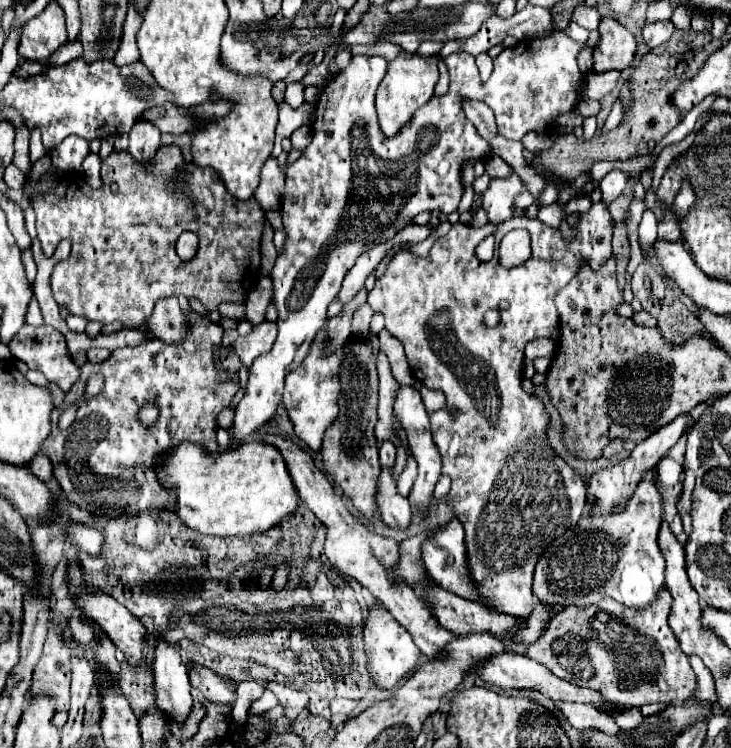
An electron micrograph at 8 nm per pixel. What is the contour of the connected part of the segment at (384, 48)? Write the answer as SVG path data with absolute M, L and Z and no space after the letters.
M382 42L382 44L376 44L376 46L354 46L350 50L352 54L372 54L372 56L384 56L388 62L394 60L402 50L400 46L392 46L388 42Z

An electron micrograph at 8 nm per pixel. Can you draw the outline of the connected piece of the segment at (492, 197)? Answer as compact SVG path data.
M508 174L506 178L494 178L490 180L488 190L484 192L484 204L482 208L488 212L490 224L500 224L512 216L512 200L522 190L520 178L516 174Z

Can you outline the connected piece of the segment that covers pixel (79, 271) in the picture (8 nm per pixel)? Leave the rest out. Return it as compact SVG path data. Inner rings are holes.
M112 152L102 162L102 186L98 190L76 190L76 194L64 196L54 192L34 196L32 206L36 210L36 228L44 254L52 256L62 238L68 238L72 242L70 258L56 262L52 272L52 292L56 302L60 306L68 306L72 314L80 314L88 320L102 324L120 320L128 328L142 328L142 324L150 318L156 300L172 294L200 298L200 302L210 310L216 310L222 302L242 302L252 290L260 268L258 242L264 228L264 210L260 204L254 198L240 202L228 192L224 192L224 196L220 194L220 198L224 198L220 204L208 204L206 200L196 198L196 190L186 188L174 188L162 196L162 202L158 202L162 188L146 188L144 180L140 180L140 174L144 172L136 168L136 162L128 152ZM110 184L118 184L116 194L112 194ZM184 230L192 230L200 238L200 248L190 262L180 260L174 248L178 236Z

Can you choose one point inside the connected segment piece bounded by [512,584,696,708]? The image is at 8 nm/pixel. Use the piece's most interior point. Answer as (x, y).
(636, 658)

